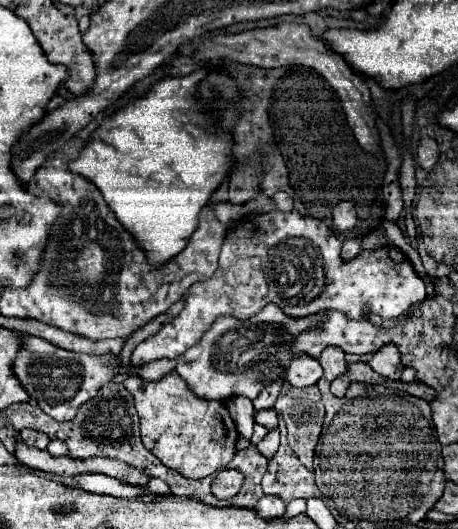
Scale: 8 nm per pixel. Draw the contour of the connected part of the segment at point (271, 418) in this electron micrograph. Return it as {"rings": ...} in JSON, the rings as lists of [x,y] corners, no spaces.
{"rings":[[[262,410],[262,412],[256,412],[256,422],[262,424],[264,428],[268,428],[268,430],[278,428],[278,416],[276,416],[274,410]]]}

